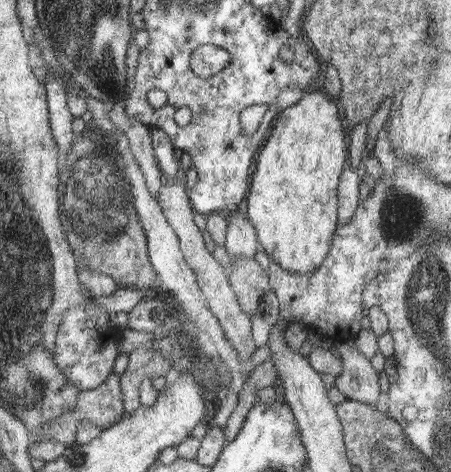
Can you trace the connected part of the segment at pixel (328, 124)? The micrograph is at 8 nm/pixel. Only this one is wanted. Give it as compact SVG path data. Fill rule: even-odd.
M314 87L274 120L274 129L258 154L257 170L243 208L266 254L295 275L309 275L321 267L333 245L338 217L336 187L348 149L338 107L330 98L322 88Z

